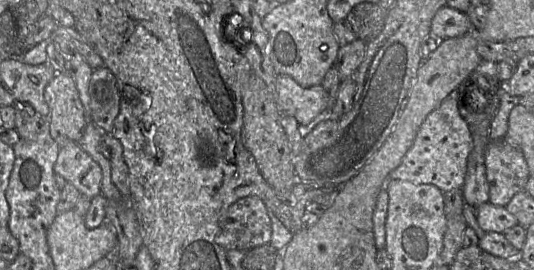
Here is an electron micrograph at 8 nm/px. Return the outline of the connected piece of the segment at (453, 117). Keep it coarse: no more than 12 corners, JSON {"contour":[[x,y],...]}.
{"contour":[[457,89],[388,179],[463,189],[474,142]]}

